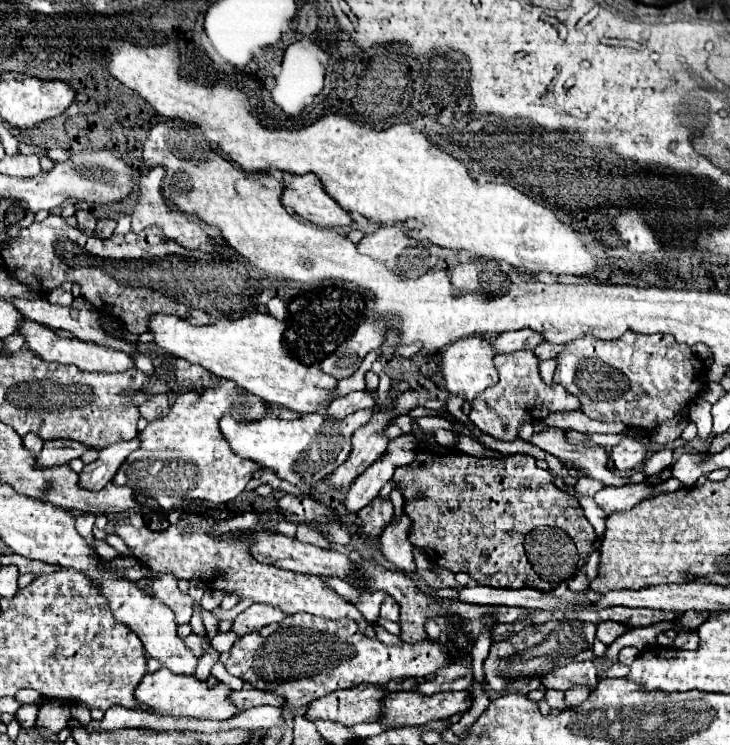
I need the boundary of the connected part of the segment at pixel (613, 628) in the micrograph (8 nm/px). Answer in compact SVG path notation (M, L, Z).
M600 622L598 624L598 630L596 630L596 634L598 634L598 640L600 642L604 642L606 646L610 646L618 636L622 636L622 634L626 634L628 632L628 626L626 624L620 624L620 622Z

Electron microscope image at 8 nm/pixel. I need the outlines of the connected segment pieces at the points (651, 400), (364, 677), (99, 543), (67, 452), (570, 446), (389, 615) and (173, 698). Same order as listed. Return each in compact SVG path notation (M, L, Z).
M624 332L618 340L598 340L596 336L580 336L564 346L558 354L554 382L560 382L570 394L580 398L582 412L600 422L622 422L628 430L652 432L660 424L676 418L700 394L706 382L704 362L692 354L688 344L680 344L670 334L638 334Z
M300 612L238 638L224 666L232 676L242 678L258 690L276 692L284 698L284 708L292 710L340 688L358 684L384 686L390 680L402 682L406 678L434 674L436 668L448 662L448 656L450 648L436 640L418 642L414 646L384 646L376 638L362 636L354 620L326 620Z
M95 540L94 546L96 548L96 554L102 558L102 560L110 560L116 556L120 556L114 548L108 545L103 540Z
M48 440L44 442L44 450L36 458L40 466L62 466L72 458L80 458L86 452L86 446L72 440Z
M544 428L532 436L532 444L554 454L560 462L574 466L582 476L600 480L604 486L624 486L628 482L628 476L618 476L608 470L608 454L600 446L570 442L560 428Z
M386 598L382 602L380 616L386 618L386 620L392 620L392 622L398 622L398 618L400 618L400 606L398 606L398 602L394 598Z
M160 668L154 674L146 674L136 688L136 700L148 706L150 714L156 716L174 716L174 718L210 718L210 720L228 720L238 710L228 700L230 686L218 684L216 688L208 688L206 682L200 682L194 676L178 676L166 668Z

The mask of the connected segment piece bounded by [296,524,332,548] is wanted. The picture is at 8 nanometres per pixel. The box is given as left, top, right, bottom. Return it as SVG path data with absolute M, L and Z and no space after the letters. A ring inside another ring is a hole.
M304 524L298 526L296 538L298 538L300 542L314 544L314 546L318 546L318 548L330 548L330 546L332 546L332 544L318 532L318 530L314 530L314 528L310 528L310 526L304 526Z

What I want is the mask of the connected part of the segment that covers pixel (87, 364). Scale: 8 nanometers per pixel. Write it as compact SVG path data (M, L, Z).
M24 320L18 326L16 334L24 336L28 350L34 352L36 356L40 356L46 362L74 364L74 366L78 366L80 370L86 370L86 372L106 372L106 374L124 372L124 370L134 366L134 360L124 352L118 352L118 350L112 350L112 348L104 348L104 346L96 346L96 344L86 344L86 342L82 342L78 338L60 338L52 328L46 328L44 324L34 324L32 320Z

